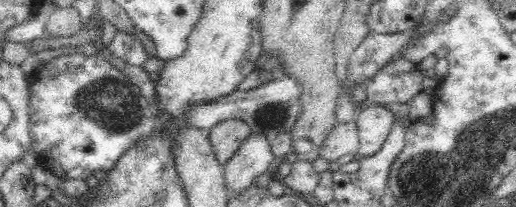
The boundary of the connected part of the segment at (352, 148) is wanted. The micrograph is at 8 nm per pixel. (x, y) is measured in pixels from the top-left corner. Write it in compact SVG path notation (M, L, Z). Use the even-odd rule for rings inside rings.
M355 121L337 123L332 127L319 150L319 157L334 162L344 154L358 155L359 136Z

